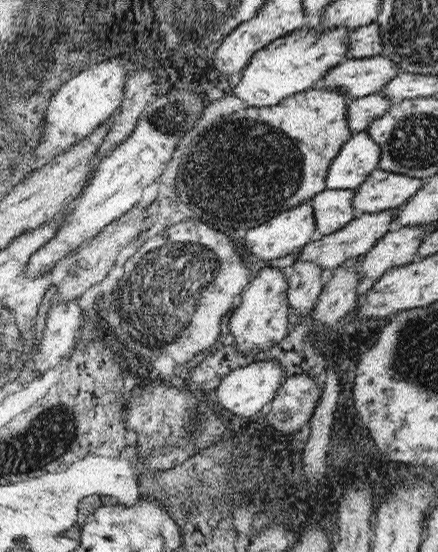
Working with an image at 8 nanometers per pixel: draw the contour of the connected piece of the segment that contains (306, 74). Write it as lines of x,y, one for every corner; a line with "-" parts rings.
304,25
279,37
258,50
241,71
234,89
235,95
246,101
249,107
270,107
296,93
318,87
319,80
348,58
349,32
346,26
336,26
320,33

